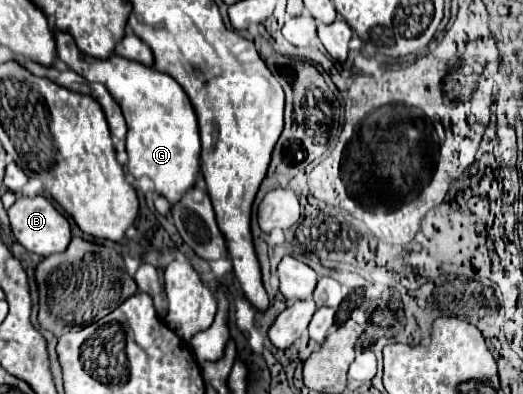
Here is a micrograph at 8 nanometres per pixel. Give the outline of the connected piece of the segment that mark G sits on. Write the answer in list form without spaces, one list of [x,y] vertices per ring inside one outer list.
[[[57,32],[57,54],[59,58],[87,82],[101,82],[107,86],[111,96],[121,106],[127,120],[127,154],[129,154],[129,172],[135,178],[147,176],[155,184],[155,192],[165,196],[169,202],[177,202],[181,194],[195,186],[199,172],[199,128],[197,116],[191,110],[189,96],[185,90],[167,74],[143,66],[135,60],[111,54],[105,60],[83,56],[71,34]]]

